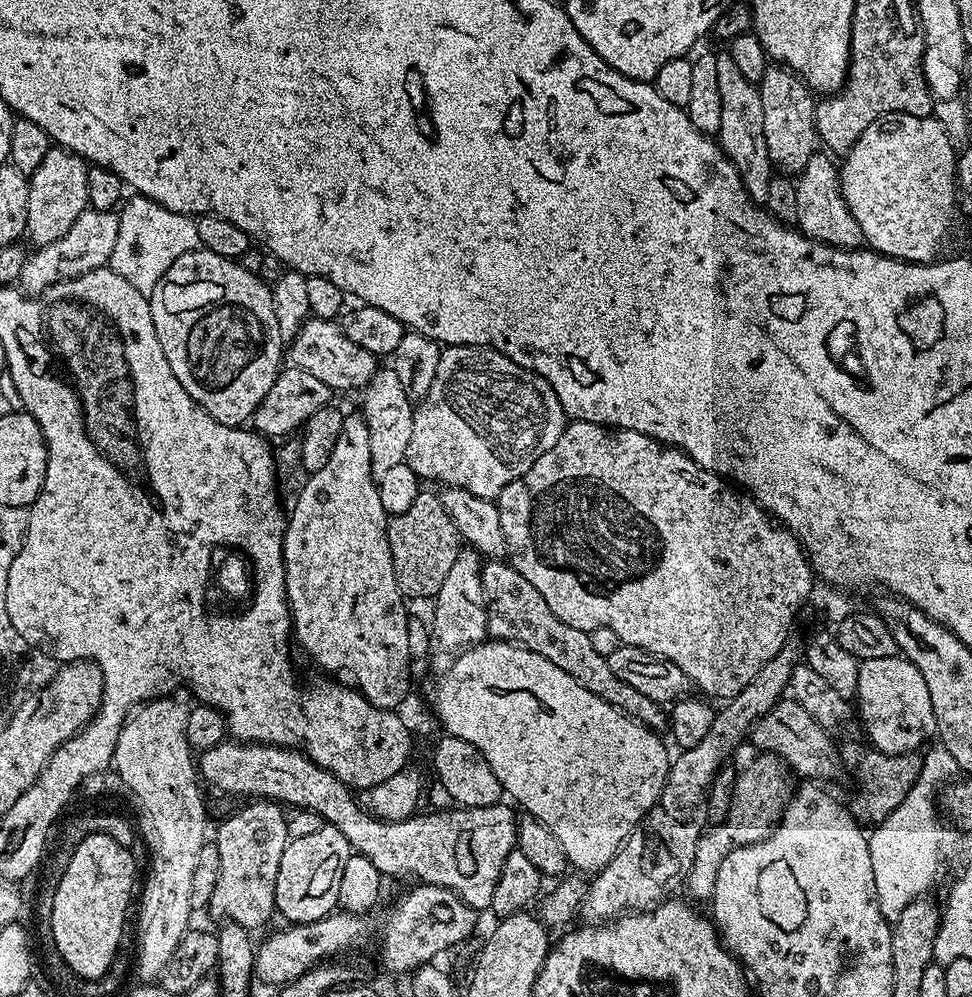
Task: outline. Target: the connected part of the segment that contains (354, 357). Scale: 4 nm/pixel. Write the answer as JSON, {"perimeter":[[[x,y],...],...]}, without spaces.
{"perimeter":[[[309,318],[302,330],[298,330],[298,334],[290,341],[290,348],[291,363],[306,370],[306,374],[314,374],[314,378],[326,382],[326,386],[330,386],[336,394],[352,392],[355,388],[367,388],[378,367],[378,357],[361,348],[357,342],[352,342],[340,324],[330,320]]]}

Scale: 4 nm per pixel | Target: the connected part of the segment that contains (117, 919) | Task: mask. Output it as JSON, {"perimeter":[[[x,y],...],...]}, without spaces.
{"perimeter":[[[102,831],[87,833],[58,885],[53,906],[54,942],[58,954],[83,979],[98,981],[107,974],[119,939],[126,935],[124,919],[128,916],[128,903],[133,903],[132,887],[136,884],[132,851]]]}

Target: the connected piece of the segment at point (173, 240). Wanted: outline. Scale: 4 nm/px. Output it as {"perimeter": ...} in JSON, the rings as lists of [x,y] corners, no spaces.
{"perimeter":[[[129,195],[118,215],[118,239],[114,242],[110,267],[114,274],[126,278],[126,282],[130,282],[130,286],[139,292],[151,294],[166,270],[170,270],[170,266],[178,262],[182,254],[194,252],[200,247],[198,226],[193,217],[172,212],[148,196]]]}

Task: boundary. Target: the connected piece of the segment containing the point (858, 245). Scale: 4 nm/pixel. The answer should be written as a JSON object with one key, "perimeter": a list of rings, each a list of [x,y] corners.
{"perimeter":[[[828,154],[814,155],[795,177],[798,194],[798,218],[795,227],[808,239],[817,240],[820,244],[829,244],[832,248],[863,249],[865,243],[862,226],[854,222],[854,214],[850,214],[850,208],[842,198],[838,168],[835,163],[832,165],[831,159],[833,160],[833,157]]]}

